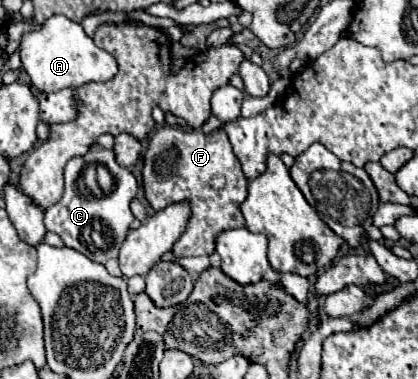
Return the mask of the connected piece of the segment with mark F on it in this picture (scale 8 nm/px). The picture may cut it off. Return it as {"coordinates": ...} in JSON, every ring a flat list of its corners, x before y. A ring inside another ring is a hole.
{"coordinates":[[159,126,149,140,147,154,153,160,153,158,157,158,165,152,175,154,179,158,177,168,167,178,159,178,153,172,153,168,151,168,151,172,143,170,145,198,147,198,147,202,151,204,153,210,163,210,163,208,167,208,169,204,175,204,175,202,187,202,189,204,191,216,189,216,187,228,171,250,177,258,211,254,213,248,215,248,215,236,221,230,241,228,245,224,245,220,239,212,239,204,247,196,247,178,241,172,241,162,233,154,231,144,229,144,223,128,219,128,211,134,203,134,201,130,197,130,197,132,187,130,185,132,185,130,179,130,179,128,173,128,173,126],[217,174,225,178,223,188,213,188,211,186,211,178,217,176]]}

